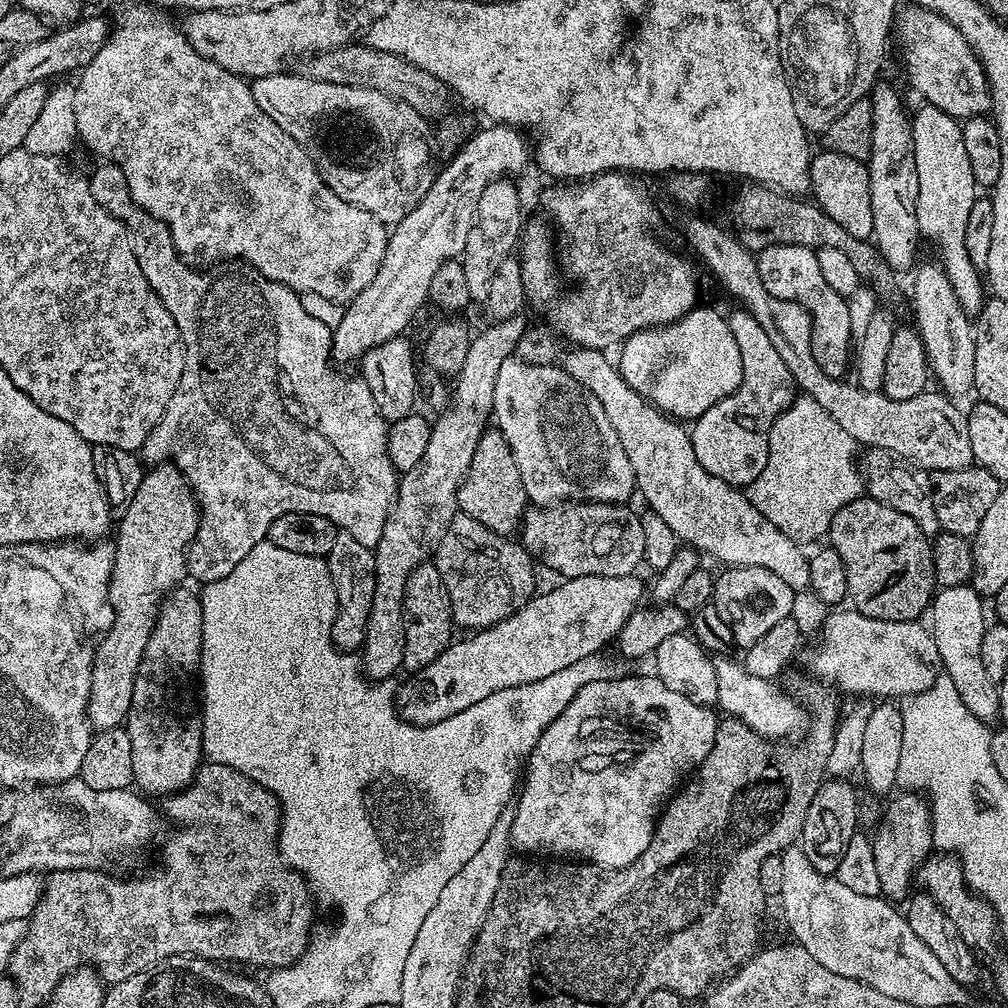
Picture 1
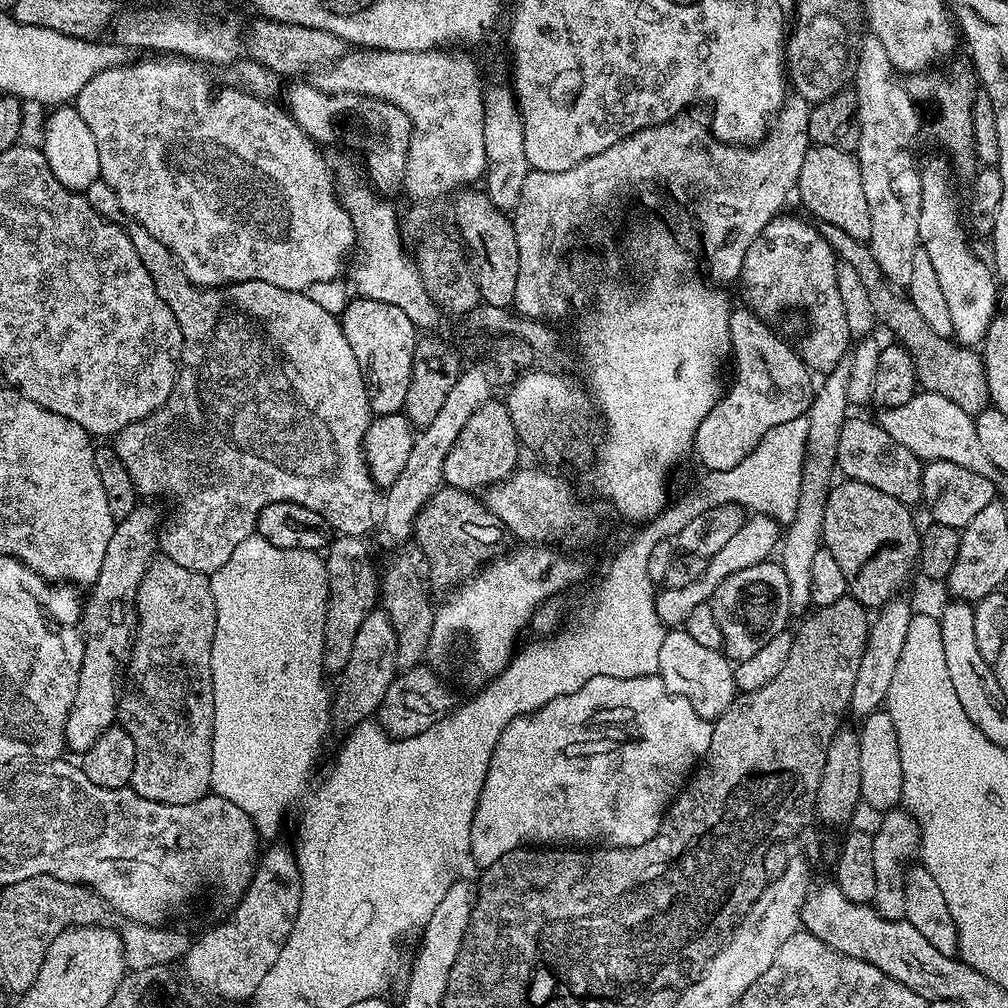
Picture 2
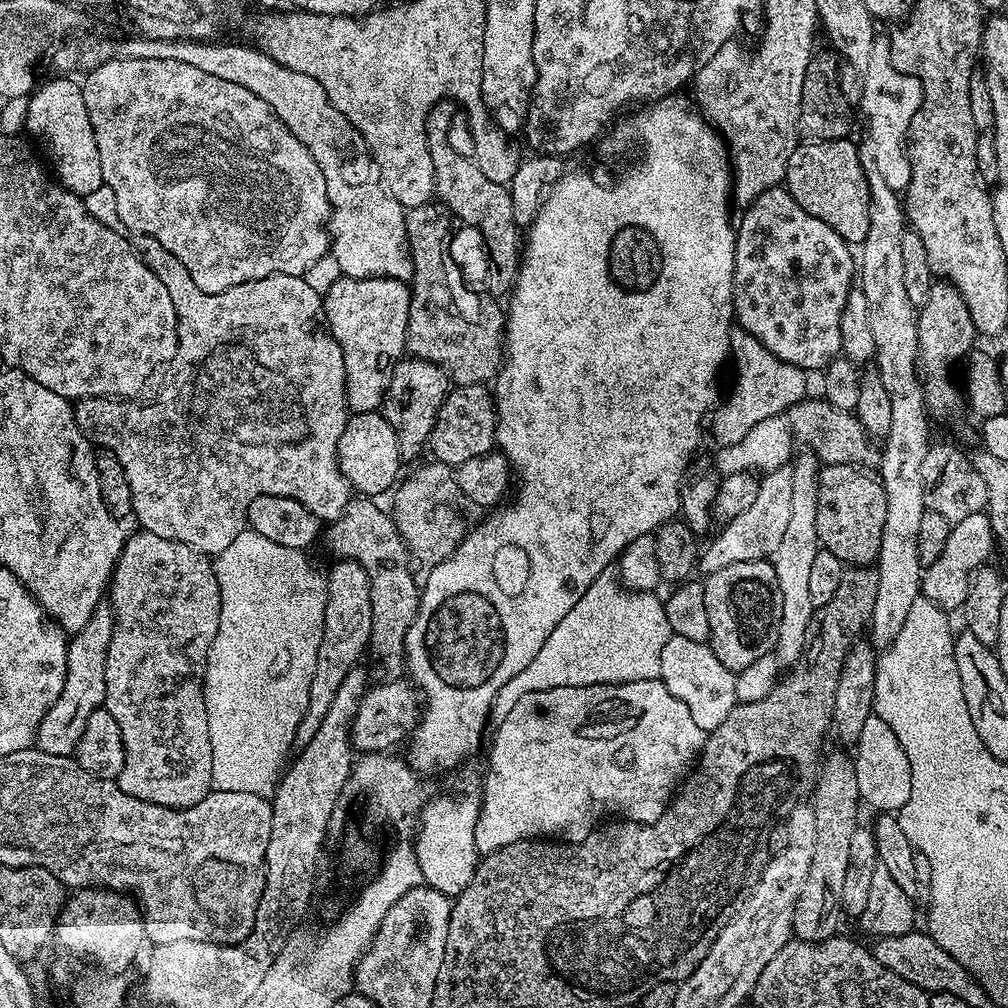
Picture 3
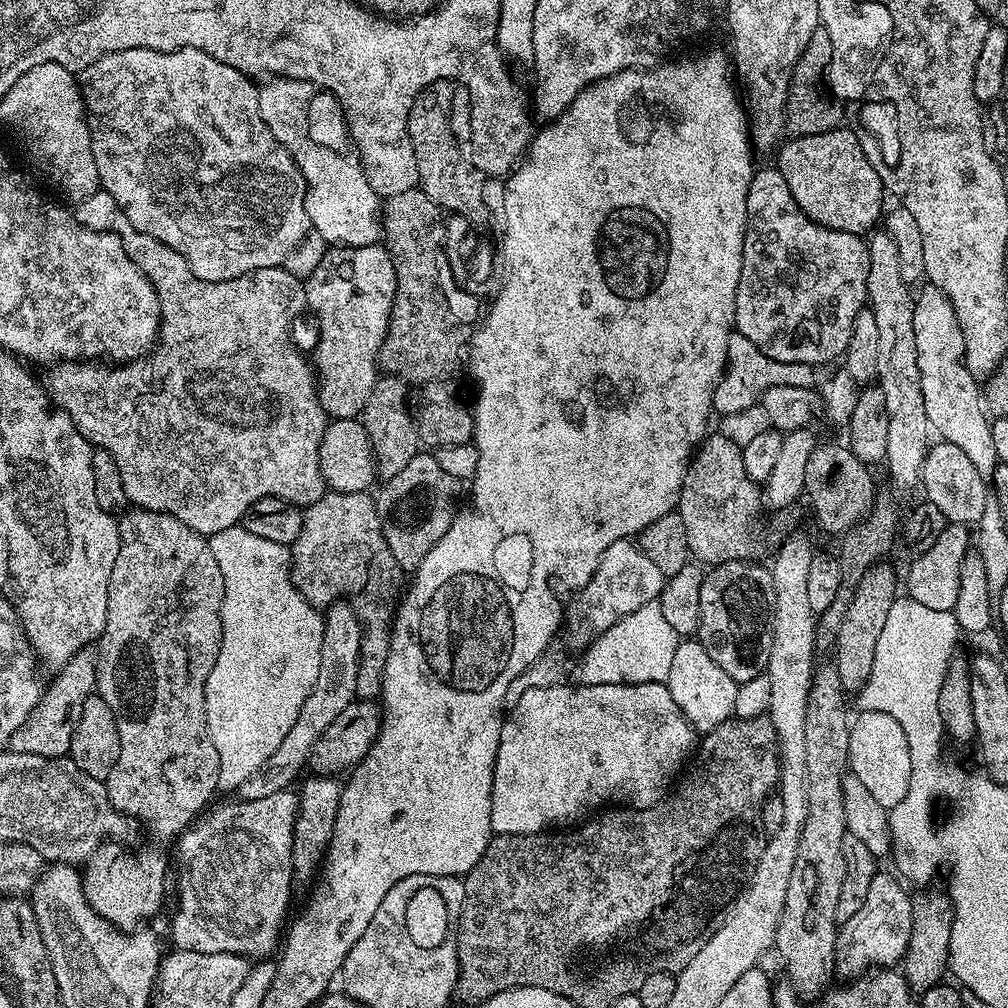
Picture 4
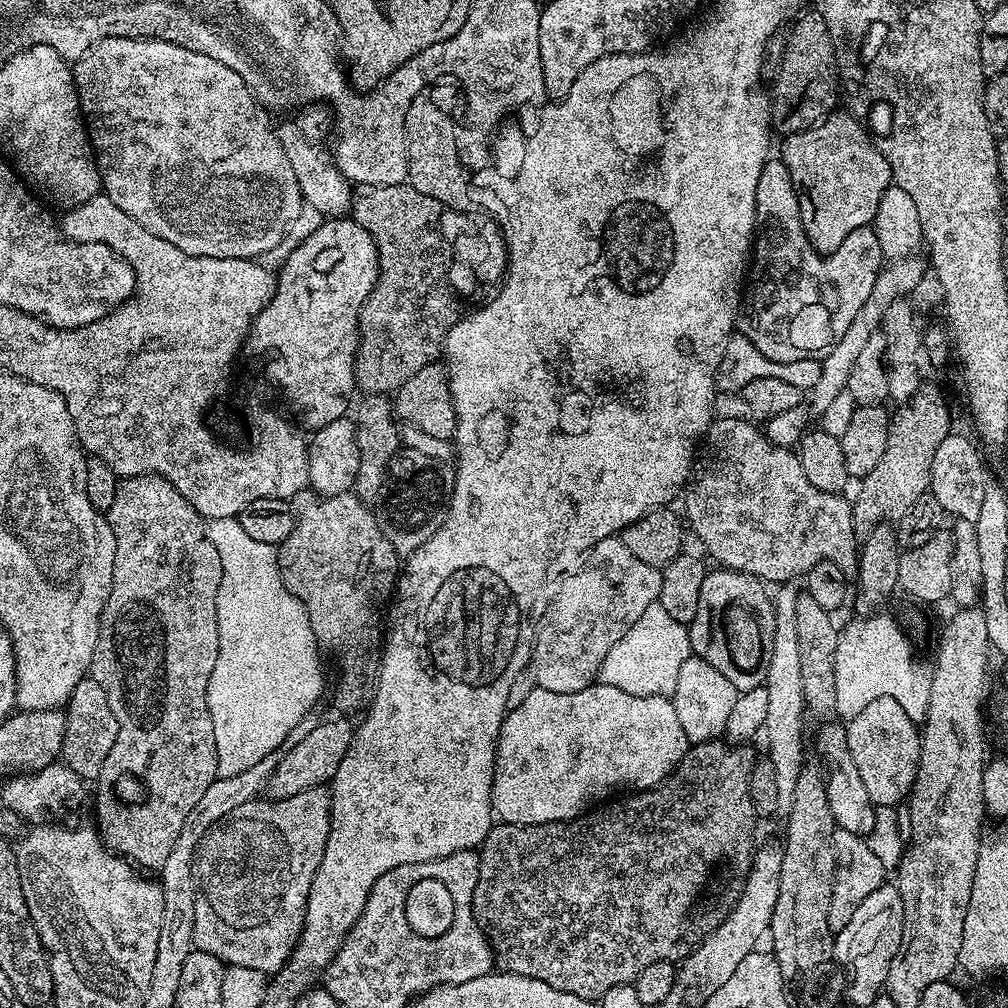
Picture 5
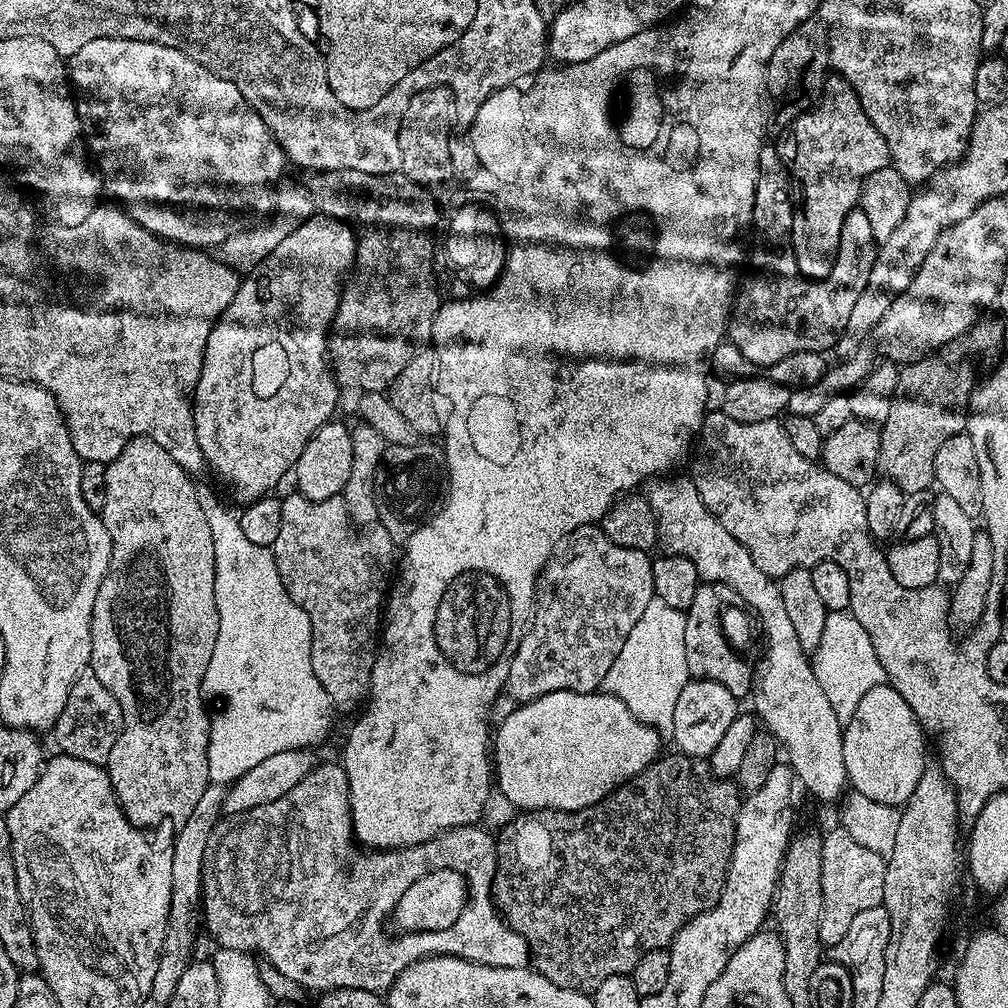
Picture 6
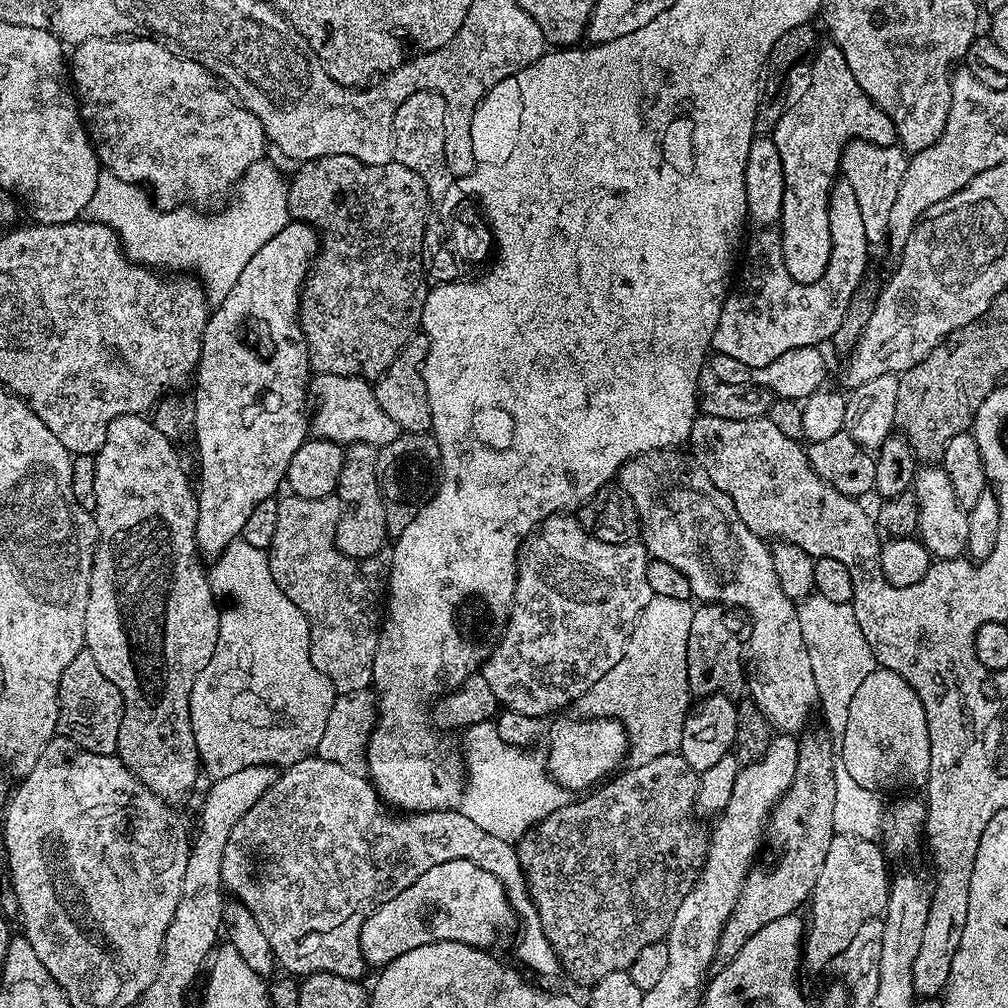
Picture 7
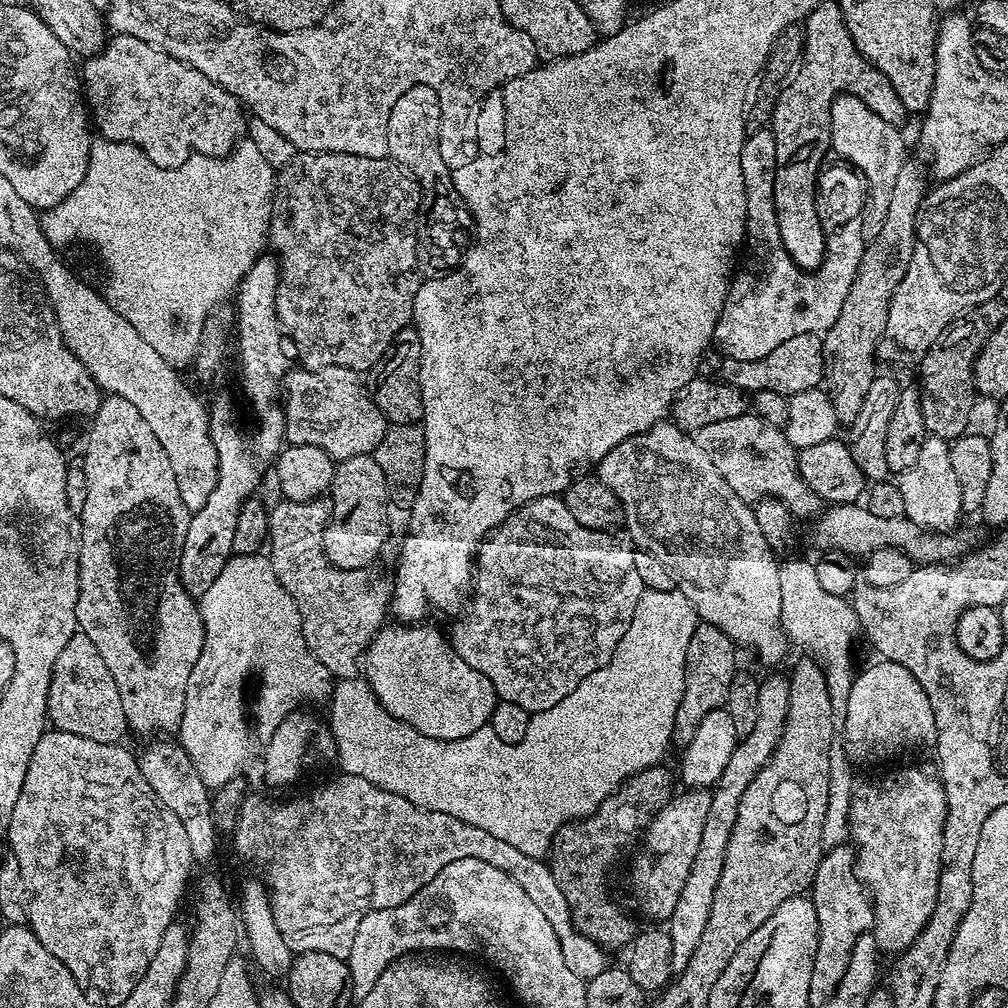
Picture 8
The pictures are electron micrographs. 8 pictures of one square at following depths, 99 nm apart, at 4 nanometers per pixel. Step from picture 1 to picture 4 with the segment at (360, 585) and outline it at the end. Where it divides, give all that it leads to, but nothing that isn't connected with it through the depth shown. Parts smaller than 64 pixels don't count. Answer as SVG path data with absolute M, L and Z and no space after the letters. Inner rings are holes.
M337 602L326 609L323 617L322 658L318 662L318 678L314 678L314 686L310 686L310 694L306 694L306 702L302 702L302 710L294 726L290 726L290 734L282 738L282 746L270 754L268 761L256 769L256 773L246 782L242 782L238 789L239 799L270 798L270 794L289 791L301 779L300 771L305 771L318 738L322 738L330 722L334 722L334 718L338 718L338 714L342 714L342 710L346 710L346 706L357 699L358 658L362 642L358 614L354 614L351 604Z

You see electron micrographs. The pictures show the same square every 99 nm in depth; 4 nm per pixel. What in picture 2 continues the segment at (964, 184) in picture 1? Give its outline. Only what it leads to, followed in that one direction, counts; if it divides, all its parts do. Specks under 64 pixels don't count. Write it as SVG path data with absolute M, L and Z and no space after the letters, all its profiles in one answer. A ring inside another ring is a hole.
M943 155L940 156L926 161L925 164L923 161L920 168L922 202L918 214L918 238L920 247L926 250L926 255L929 256L930 263L938 274L938 286L942 289L942 294L946 297L946 307L950 310L950 326L955 343L980 346L983 345L990 322L998 314L996 308L998 281L993 269L985 261L984 265L968 245L969 233L964 224L960 225L962 206L956 202L952 192L954 169Z

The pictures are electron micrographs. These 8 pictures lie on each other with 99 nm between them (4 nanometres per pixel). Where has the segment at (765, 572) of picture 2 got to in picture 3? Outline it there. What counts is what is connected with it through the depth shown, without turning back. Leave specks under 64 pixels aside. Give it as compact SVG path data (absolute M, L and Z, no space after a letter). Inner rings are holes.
M734 562L734 566L707 573L703 585L706 614L710 618L708 644L722 666L741 672L762 654L775 649L782 619L782 593L771 562Z

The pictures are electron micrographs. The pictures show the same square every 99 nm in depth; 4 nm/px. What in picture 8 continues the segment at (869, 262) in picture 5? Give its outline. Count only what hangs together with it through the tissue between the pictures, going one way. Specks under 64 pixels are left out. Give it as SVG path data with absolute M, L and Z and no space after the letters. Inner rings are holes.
M764 126L757 132L749 131L745 135L742 146L742 182L746 186L746 239L742 245L742 259L731 277L726 302L712 335L715 347L720 347L721 357L729 356L735 360L766 358L770 350L782 346L782 342L787 342L789 338L798 334L823 334L830 326L834 326L834 321L842 310L842 302L846 302L846 294L850 294L850 282L854 282L854 274L858 274L858 262L862 262L866 243L860 233L862 206L866 199L864 178L847 163L835 163L821 167L816 177L816 218L820 229L824 231L824 261L812 272L802 272L786 254L782 238L778 234L774 210L776 151L772 129Z

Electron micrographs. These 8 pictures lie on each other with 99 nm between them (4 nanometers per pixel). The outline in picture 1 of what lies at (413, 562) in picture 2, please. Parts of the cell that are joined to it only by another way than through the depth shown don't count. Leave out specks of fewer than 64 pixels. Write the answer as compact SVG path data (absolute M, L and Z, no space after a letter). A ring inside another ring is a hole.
M425 562L417 566L406 578L404 615L407 620L406 646L404 647L405 673L411 674L430 666L434 658L438 658L449 644L453 643L454 625L452 623L452 605L448 602L448 594L444 591L444 583L438 574L435 563Z

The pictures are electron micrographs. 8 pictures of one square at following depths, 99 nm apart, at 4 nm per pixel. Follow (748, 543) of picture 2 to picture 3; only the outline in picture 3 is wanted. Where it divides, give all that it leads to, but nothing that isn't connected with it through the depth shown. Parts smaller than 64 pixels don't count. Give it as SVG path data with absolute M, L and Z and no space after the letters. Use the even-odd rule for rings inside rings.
M788 466L776 468L759 481L760 489L755 501L742 514L729 519L723 525L725 528L717 534L716 540L710 541L705 548L703 545L698 556L701 573L717 572L726 566L734 566L734 562L768 560L775 554L790 519L790 501L793 497L791 472L792 469Z

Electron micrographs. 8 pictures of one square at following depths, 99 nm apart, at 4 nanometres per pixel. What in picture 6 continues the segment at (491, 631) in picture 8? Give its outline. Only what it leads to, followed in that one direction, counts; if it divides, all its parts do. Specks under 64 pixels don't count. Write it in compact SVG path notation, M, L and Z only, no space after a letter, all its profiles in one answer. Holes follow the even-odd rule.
M589 526L587 528L579 528L574 530L563 541L562 546L557 547L552 556L548 559L548 563L544 565L542 573L542 588L548 591L548 597L533 611L532 619L528 625L528 630L523 638L520 639L518 650L514 654L514 658L510 662L510 674L506 685L506 692L513 696L513 701L523 702L525 700L533 700L534 698L542 698L542 694L550 694L551 692L595 692L601 687L606 678L606 670L610 670L610 666L614 666L614 658L618 658L618 650L622 650L622 646L626 642L626 638L630 638L630 630L634 630L634 626L638 622L638 618L642 618L642 614L646 614L646 606L650 606L650 602L654 599L654 574L652 573L653 557L647 551L638 548L627 548L626 546L618 546L614 542L610 542L610 538L605 534L603 528L599 526Z

